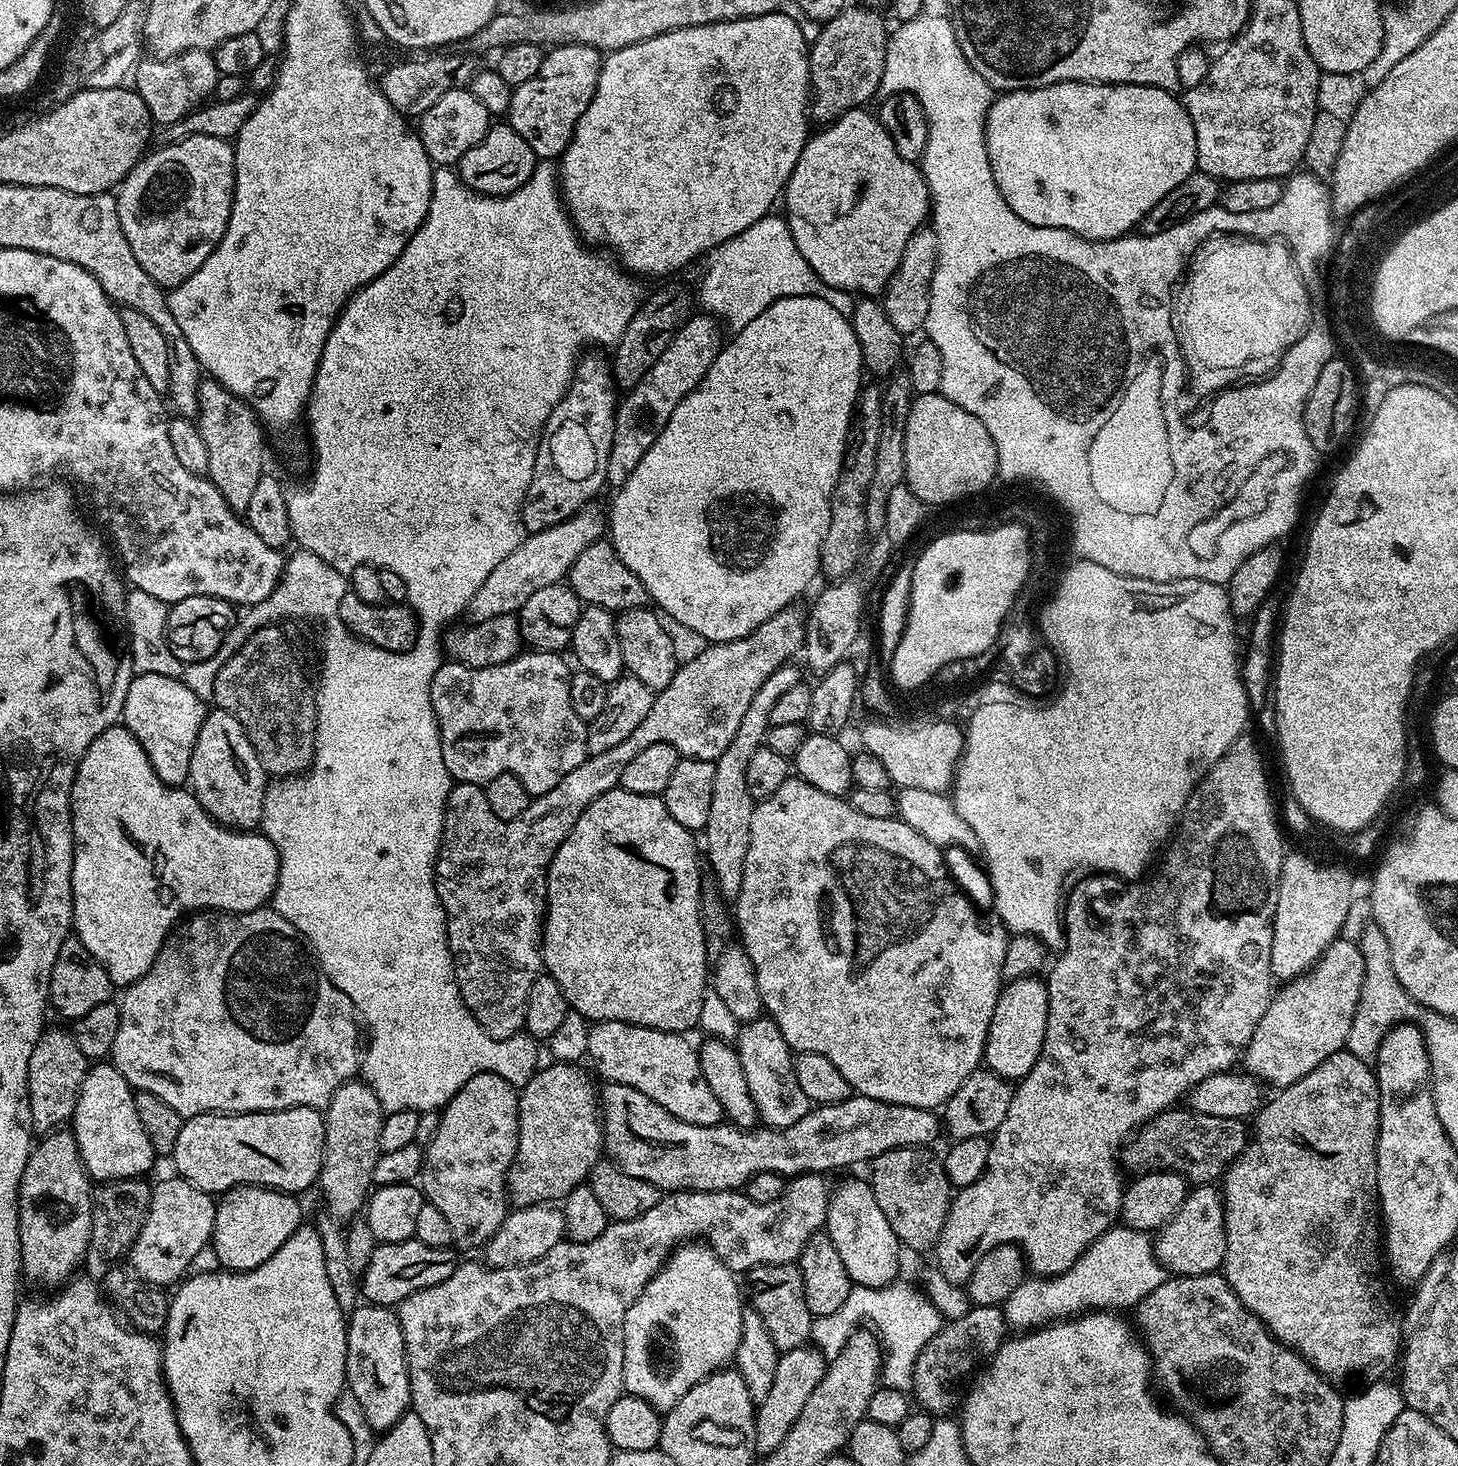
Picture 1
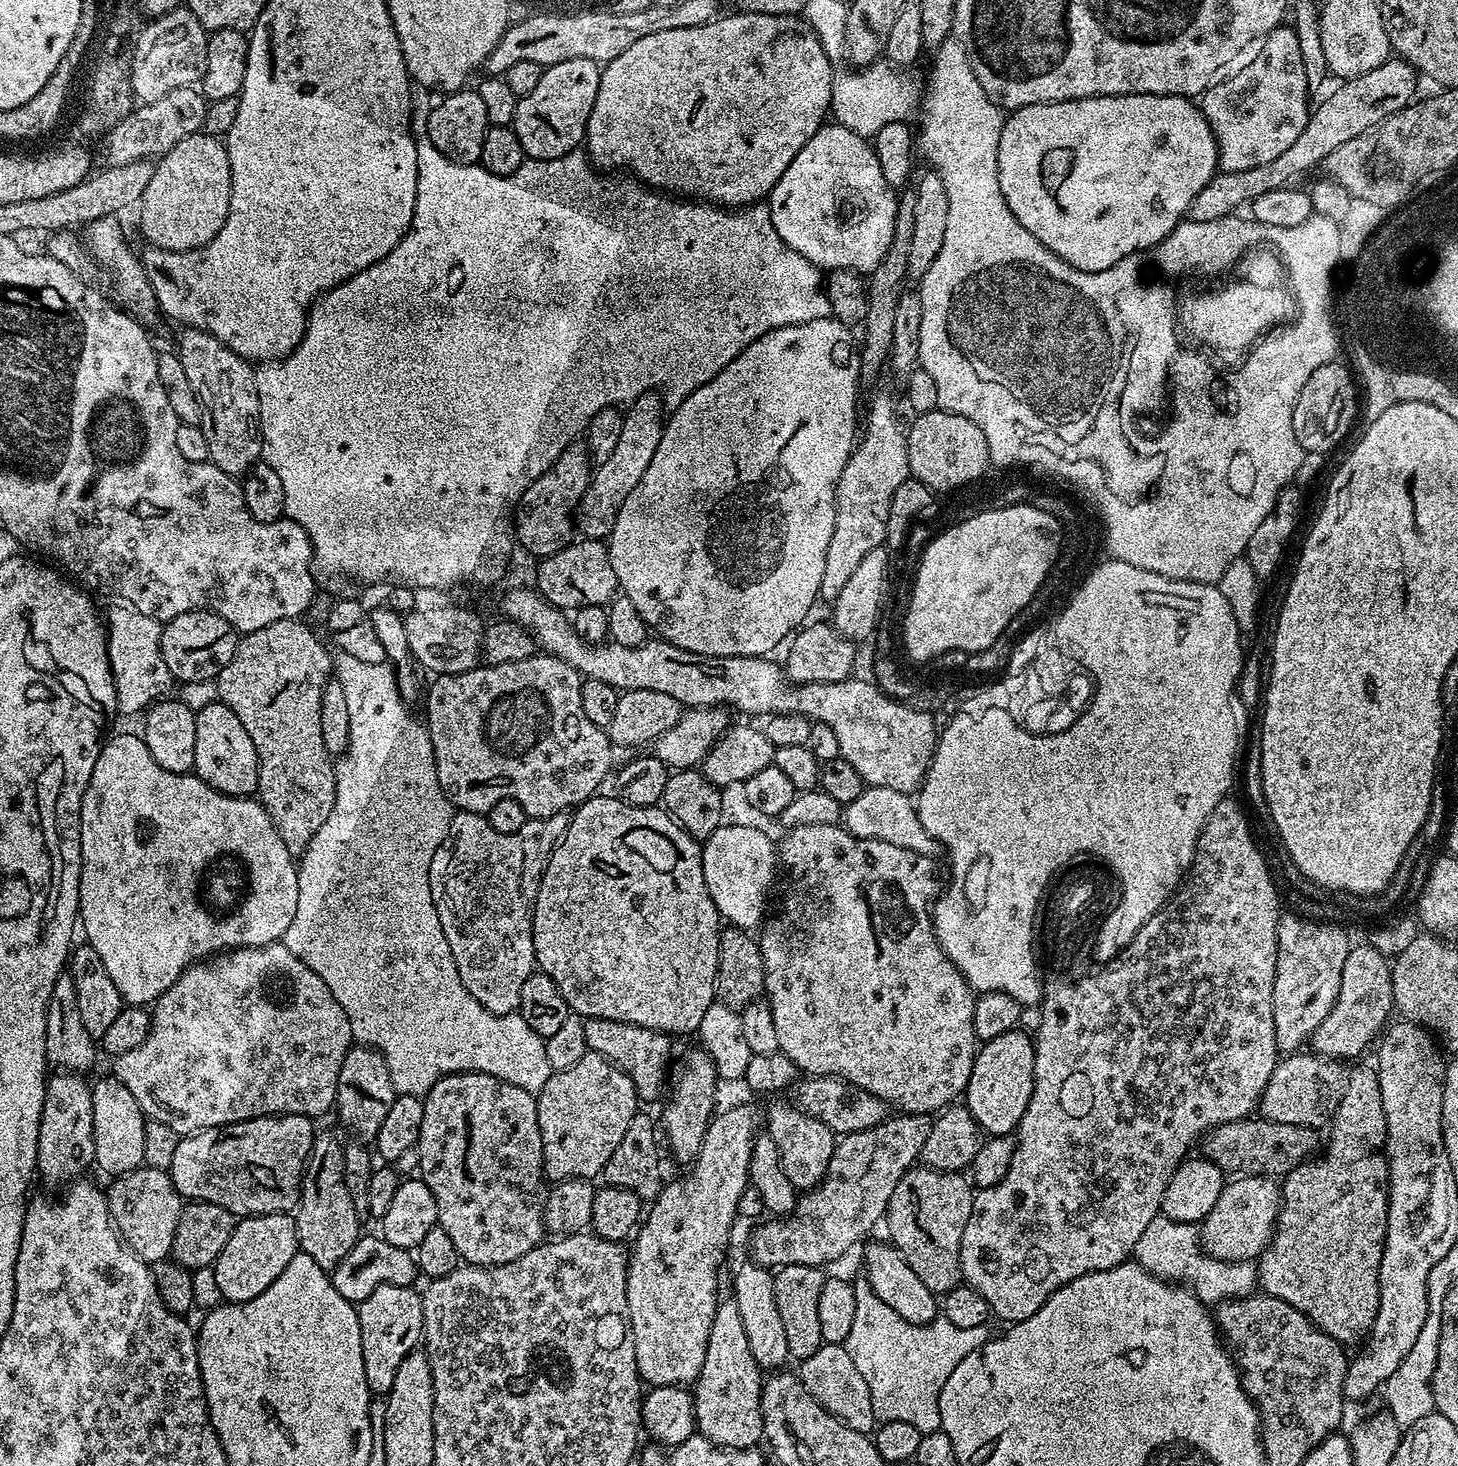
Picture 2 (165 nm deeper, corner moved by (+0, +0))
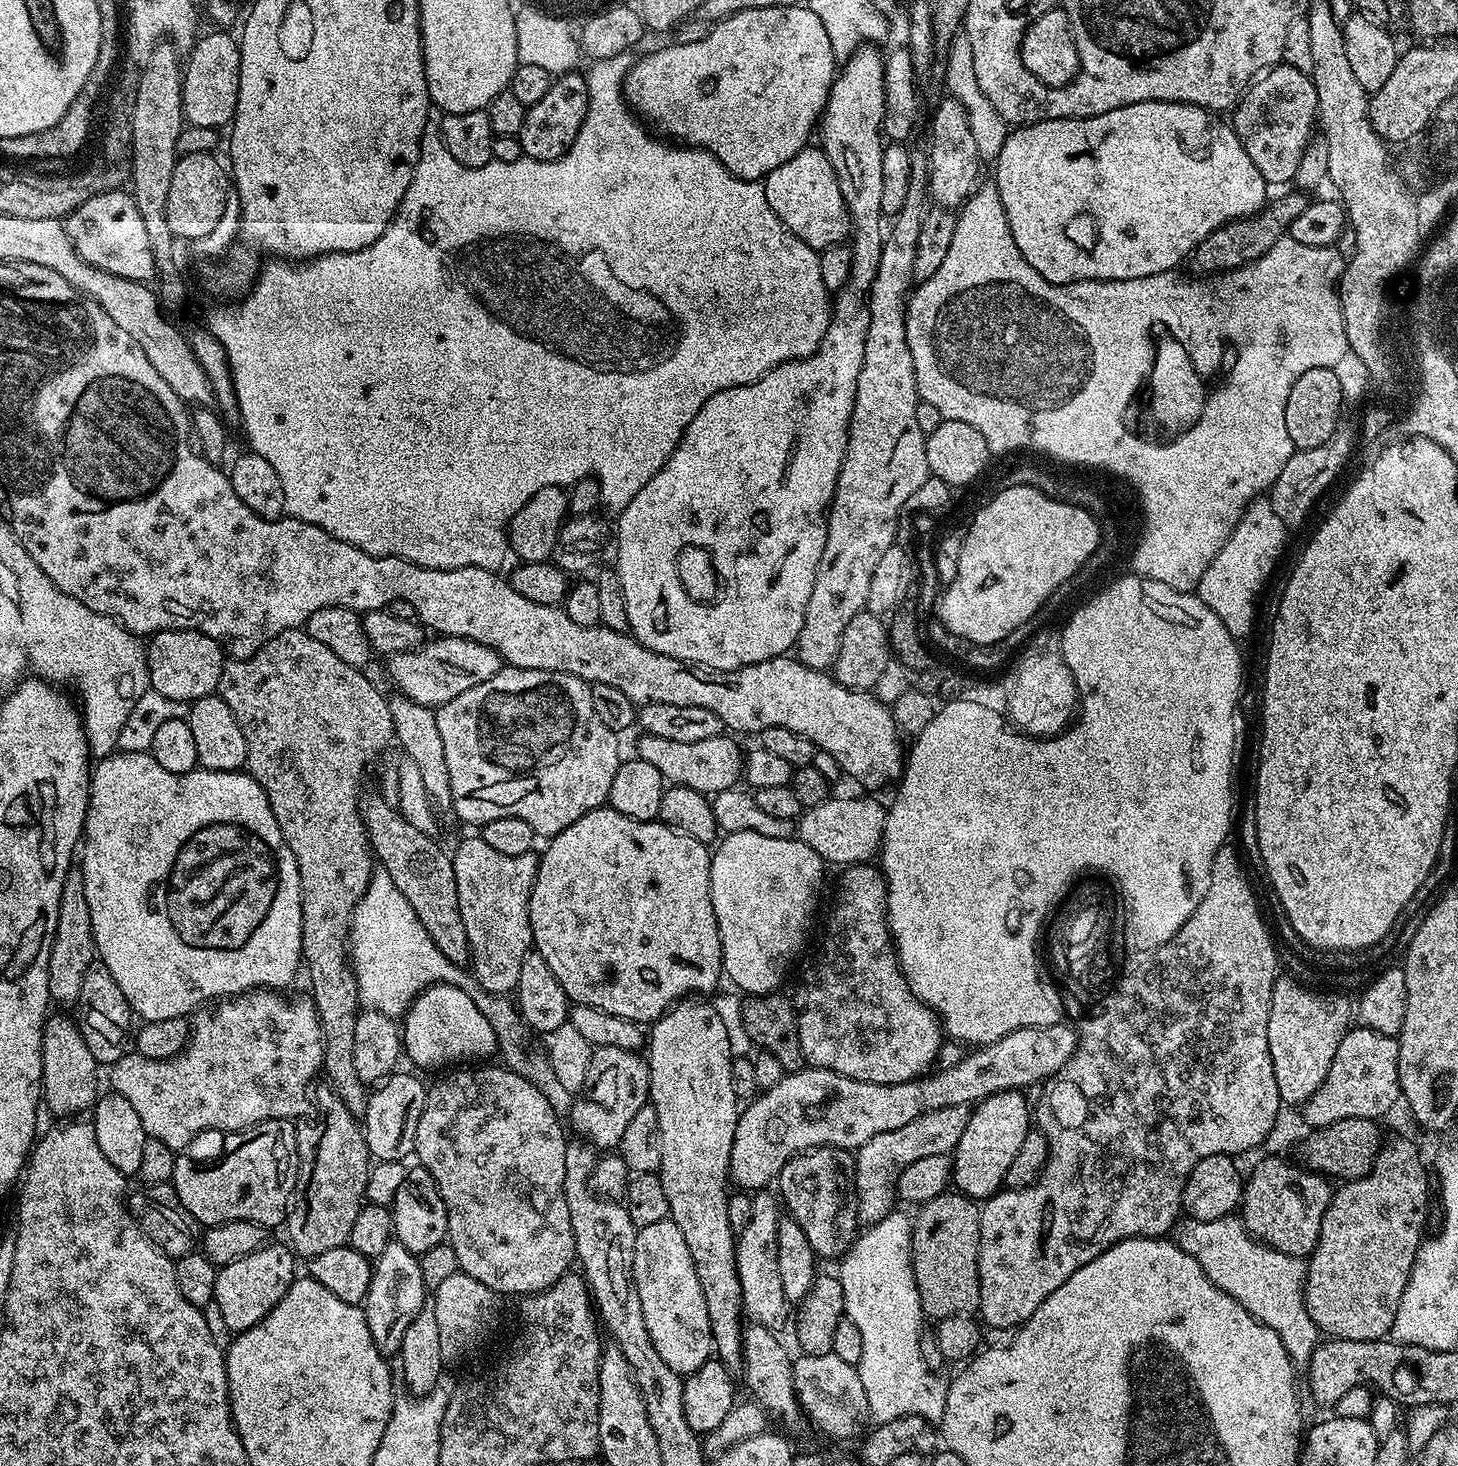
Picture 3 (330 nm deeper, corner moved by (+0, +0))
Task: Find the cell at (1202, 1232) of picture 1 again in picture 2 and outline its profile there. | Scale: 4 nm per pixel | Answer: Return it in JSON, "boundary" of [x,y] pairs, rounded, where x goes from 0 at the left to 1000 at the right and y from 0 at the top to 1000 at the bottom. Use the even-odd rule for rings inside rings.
{"boundary":[[[848,802],[843,804],[830,828],[822,836],[824,852],[829,857],[841,861],[864,860],[874,840],[879,812],[879,808],[872,802]]]}

